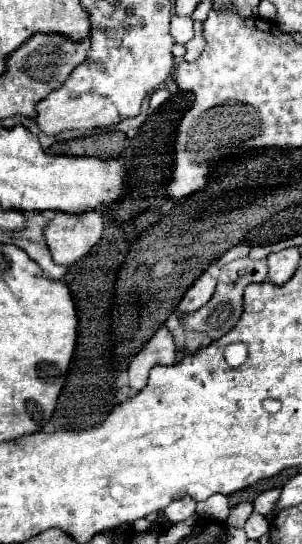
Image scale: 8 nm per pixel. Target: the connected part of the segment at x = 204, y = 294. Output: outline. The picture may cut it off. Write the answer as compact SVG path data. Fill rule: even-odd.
M204 271L196 281L194 285L184 293L180 305L178 305L178 321L182 321L188 313L194 313L198 311L202 305L206 305L210 301L210 297L214 295L214 287L216 287L216 281L210 277L208 271Z

